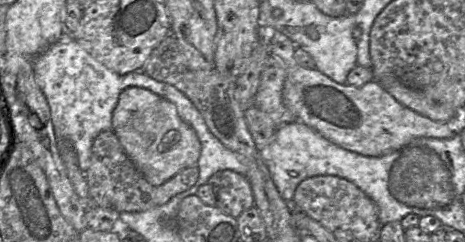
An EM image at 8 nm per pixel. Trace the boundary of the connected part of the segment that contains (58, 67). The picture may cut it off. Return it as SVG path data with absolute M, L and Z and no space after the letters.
M65 32L55 44L33 58L33 72L50 108L57 145L58 140L68 140L73 145L83 172L89 168L94 139L101 132L112 130L112 113L120 93L128 87L142 87L172 102L179 117L198 136L201 144L201 153L196 165L199 175L189 191L198 184L208 184L209 178L219 171L232 170L247 176L247 167L240 160L239 154L228 149L210 132L202 115L185 94L173 85L157 81L142 71L118 74L109 70Z

